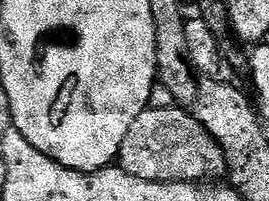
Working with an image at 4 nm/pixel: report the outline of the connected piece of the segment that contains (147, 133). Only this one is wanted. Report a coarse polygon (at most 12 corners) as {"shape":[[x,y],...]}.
{"shape":[[145,109],[119,167],[135,179],[221,179],[219,143],[187,111]]}

